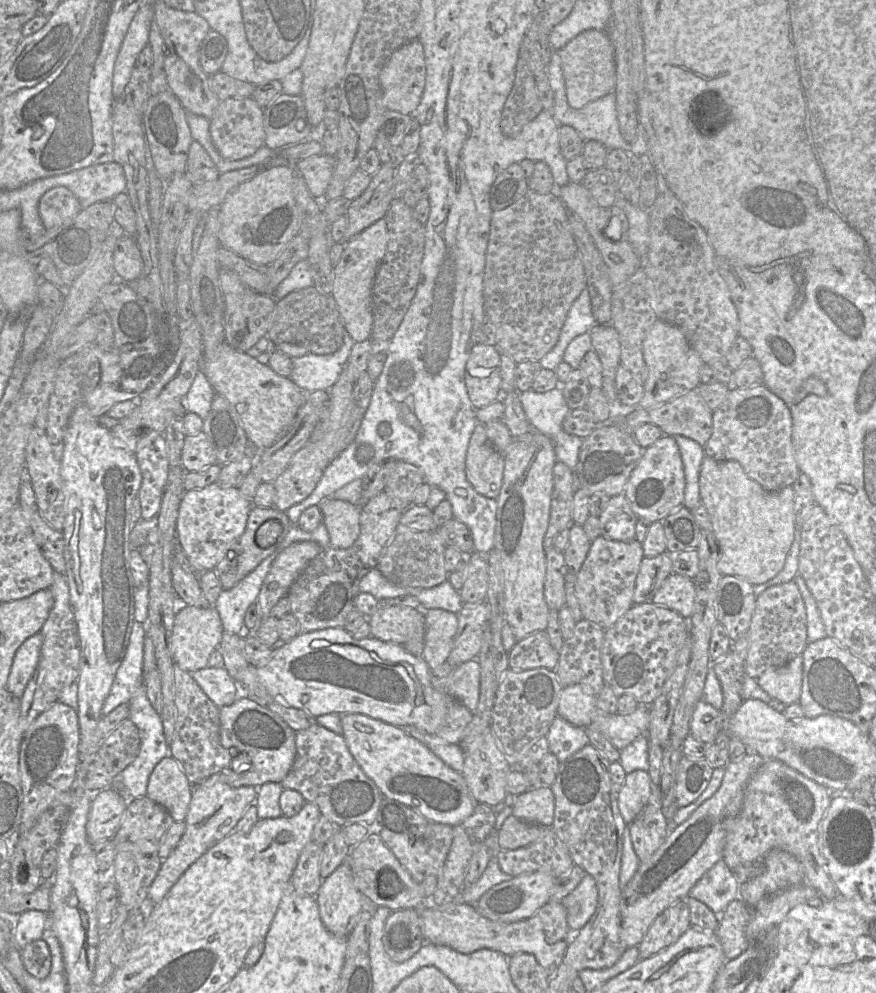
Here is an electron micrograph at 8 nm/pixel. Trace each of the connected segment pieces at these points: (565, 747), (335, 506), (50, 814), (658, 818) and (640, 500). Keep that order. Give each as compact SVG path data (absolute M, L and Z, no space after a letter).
M559 716L552 722L546 738L549 745L549 752L554 754L560 763L590 743L585 728L575 726Z
M333 497L324 499L318 506L329 534L330 547L349 548L360 534L360 508Z
M73 787L70 791L60 794L57 801L47 809L27 831L23 831L11 846L9 862L9 891L14 894L26 895L34 892L42 881L41 860L44 853L55 848L67 822L68 815L75 803Z
M651 784L651 795L647 804L628 828L640 862L648 860L668 835L668 825L661 807L660 785Z
M662 435L643 450L641 459L633 469L624 490L624 495L637 515L650 522L662 521L684 504L685 474L680 450L675 437Z

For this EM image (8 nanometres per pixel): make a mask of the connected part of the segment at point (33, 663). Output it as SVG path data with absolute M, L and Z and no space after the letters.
M40 632L36 633L27 638L15 653L6 688L17 699L22 697L28 682L35 673L42 642Z

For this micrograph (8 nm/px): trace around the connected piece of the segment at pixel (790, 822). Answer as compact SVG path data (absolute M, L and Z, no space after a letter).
M765 759L747 784L740 812L732 820L726 822L723 860L730 871L745 863L763 860L773 850L782 850L794 856L802 865L803 884L813 888L827 900L842 897L827 871L825 859L820 851L821 823L831 804L832 797L833 793L827 788L805 777L783 762Z

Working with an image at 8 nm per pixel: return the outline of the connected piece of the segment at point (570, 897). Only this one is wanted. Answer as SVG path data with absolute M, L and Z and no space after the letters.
M586 874L578 886L563 899L567 923L572 933L578 932L597 908L598 888L592 875Z

